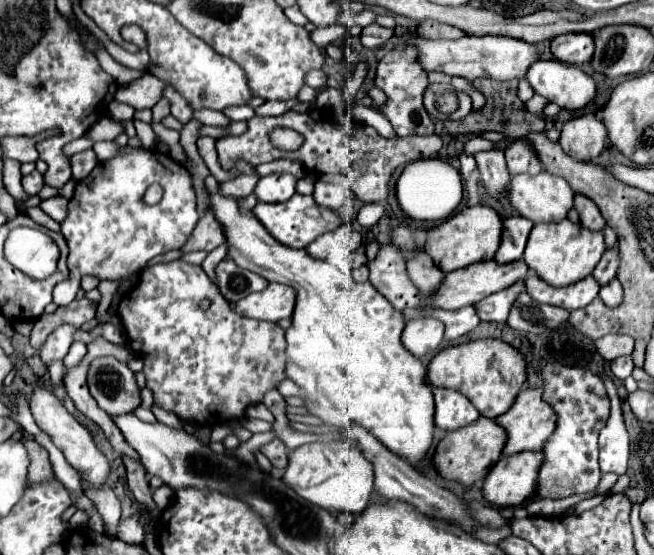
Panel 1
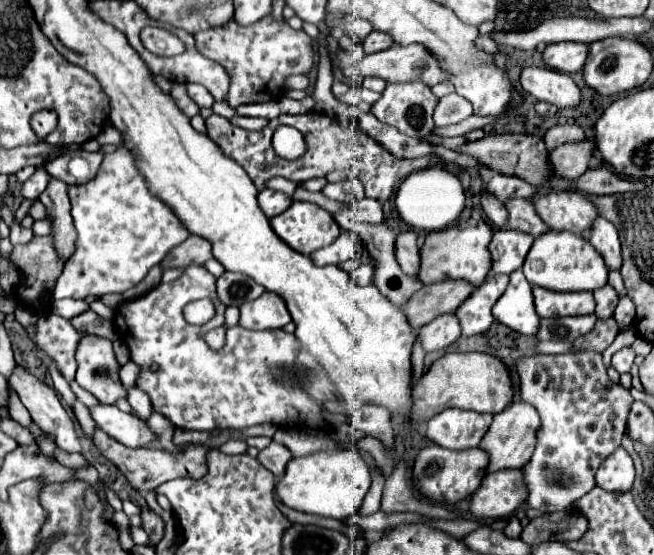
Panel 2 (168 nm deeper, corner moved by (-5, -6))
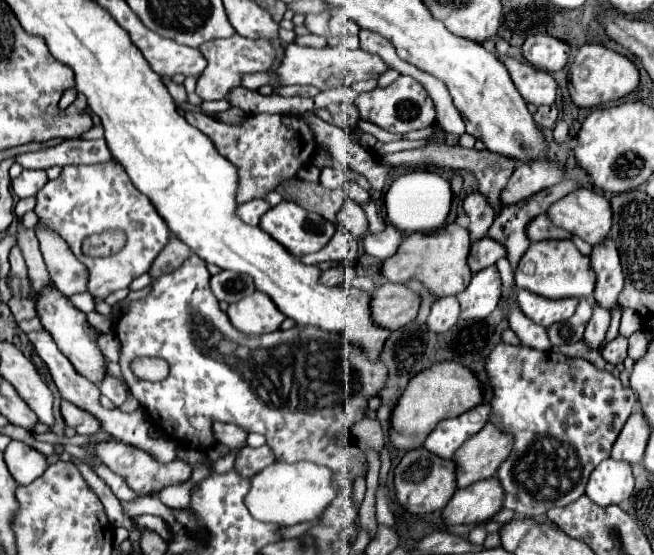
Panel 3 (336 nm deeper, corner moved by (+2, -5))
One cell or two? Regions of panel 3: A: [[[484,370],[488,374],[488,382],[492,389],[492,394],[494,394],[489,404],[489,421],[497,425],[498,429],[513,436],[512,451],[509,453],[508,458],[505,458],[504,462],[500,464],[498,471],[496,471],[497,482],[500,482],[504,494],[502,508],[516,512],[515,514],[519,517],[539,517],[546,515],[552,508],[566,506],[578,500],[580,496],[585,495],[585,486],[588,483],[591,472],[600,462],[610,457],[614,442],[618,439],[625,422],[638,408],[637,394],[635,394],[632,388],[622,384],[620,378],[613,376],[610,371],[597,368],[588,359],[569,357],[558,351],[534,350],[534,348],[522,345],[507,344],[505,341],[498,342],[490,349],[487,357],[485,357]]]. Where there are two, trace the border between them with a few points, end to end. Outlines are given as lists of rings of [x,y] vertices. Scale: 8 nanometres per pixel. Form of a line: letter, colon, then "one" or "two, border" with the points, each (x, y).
A: one

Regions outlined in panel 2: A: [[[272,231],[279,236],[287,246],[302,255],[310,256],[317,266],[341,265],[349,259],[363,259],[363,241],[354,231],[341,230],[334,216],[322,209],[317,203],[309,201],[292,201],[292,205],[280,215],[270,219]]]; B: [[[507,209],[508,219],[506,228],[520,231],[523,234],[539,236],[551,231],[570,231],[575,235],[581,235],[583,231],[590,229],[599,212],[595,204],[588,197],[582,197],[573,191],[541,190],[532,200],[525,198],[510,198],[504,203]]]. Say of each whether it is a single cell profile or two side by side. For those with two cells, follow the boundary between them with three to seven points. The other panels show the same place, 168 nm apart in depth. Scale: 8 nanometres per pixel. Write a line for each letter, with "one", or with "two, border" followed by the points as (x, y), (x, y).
A: two, border (341, 230), (331, 242), (309, 255)
B: two, border (532, 200), (532, 207), (548, 229)

